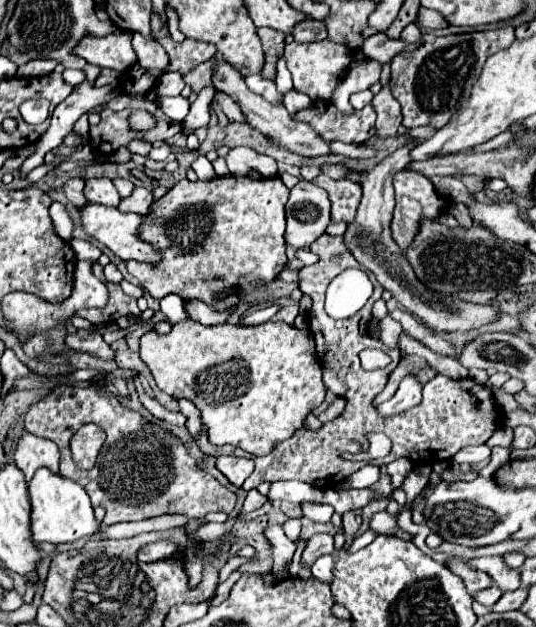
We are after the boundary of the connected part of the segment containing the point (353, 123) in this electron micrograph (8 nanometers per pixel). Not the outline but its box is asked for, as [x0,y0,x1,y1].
[297,102,375,144]

